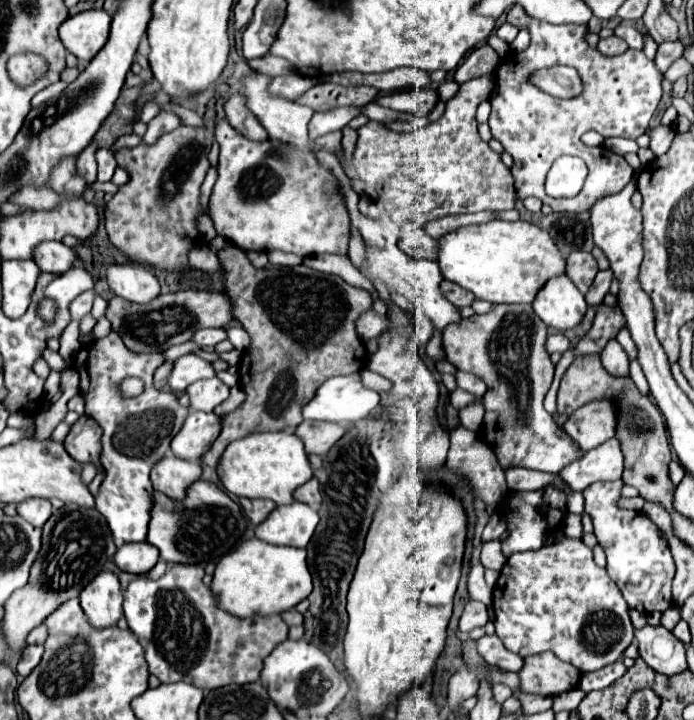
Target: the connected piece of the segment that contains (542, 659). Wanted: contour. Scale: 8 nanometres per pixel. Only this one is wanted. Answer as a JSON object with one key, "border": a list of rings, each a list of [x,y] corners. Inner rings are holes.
{"border":[[[538,653],[524,659],[520,677],[520,691],[530,695],[560,695],[570,691],[580,681],[580,671],[570,663],[562,663],[556,655]]]}

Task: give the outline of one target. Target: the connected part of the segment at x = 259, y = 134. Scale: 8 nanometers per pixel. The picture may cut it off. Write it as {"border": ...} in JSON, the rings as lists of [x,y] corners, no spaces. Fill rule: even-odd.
{"border":[[[238,93],[226,101],[224,111],[226,111],[226,121],[246,139],[250,139],[250,141],[266,141],[268,139],[266,129],[258,123],[258,119],[242,103],[242,97]]]}

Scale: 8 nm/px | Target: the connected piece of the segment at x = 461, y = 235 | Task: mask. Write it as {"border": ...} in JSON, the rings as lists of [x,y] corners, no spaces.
{"border":[[[522,219],[466,225],[442,235],[436,263],[444,279],[490,303],[532,303],[538,287],[546,279],[562,275],[566,265],[550,235]]]}

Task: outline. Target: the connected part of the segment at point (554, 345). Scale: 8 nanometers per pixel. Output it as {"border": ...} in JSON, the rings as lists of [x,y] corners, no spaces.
{"border":[[[556,333],[556,335],[550,335],[550,337],[548,337],[548,341],[546,341],[546,349],[548,349],[548,353],[554,353],[554,351],[564,353],[566,349],[570,349],[570,341],[568,341],[566,335]]]}

